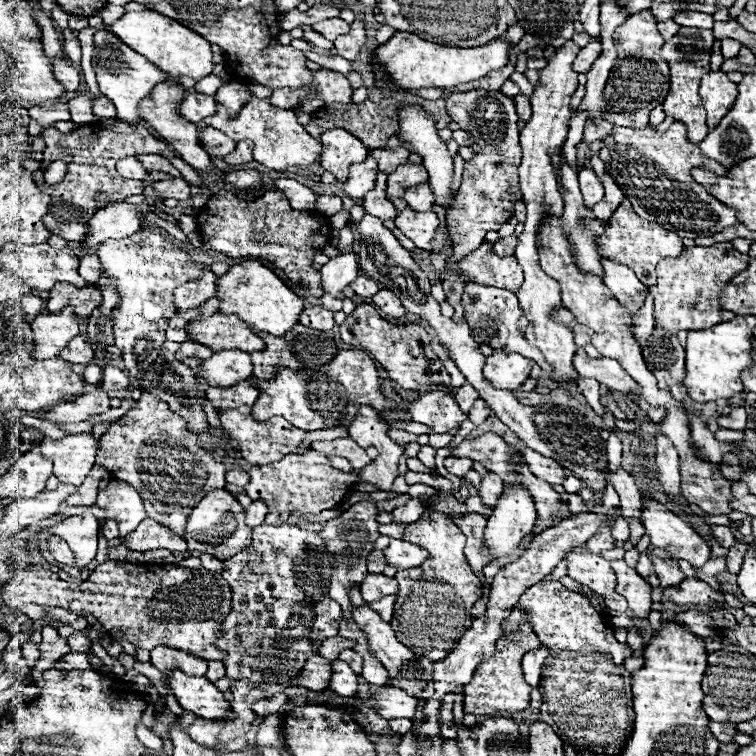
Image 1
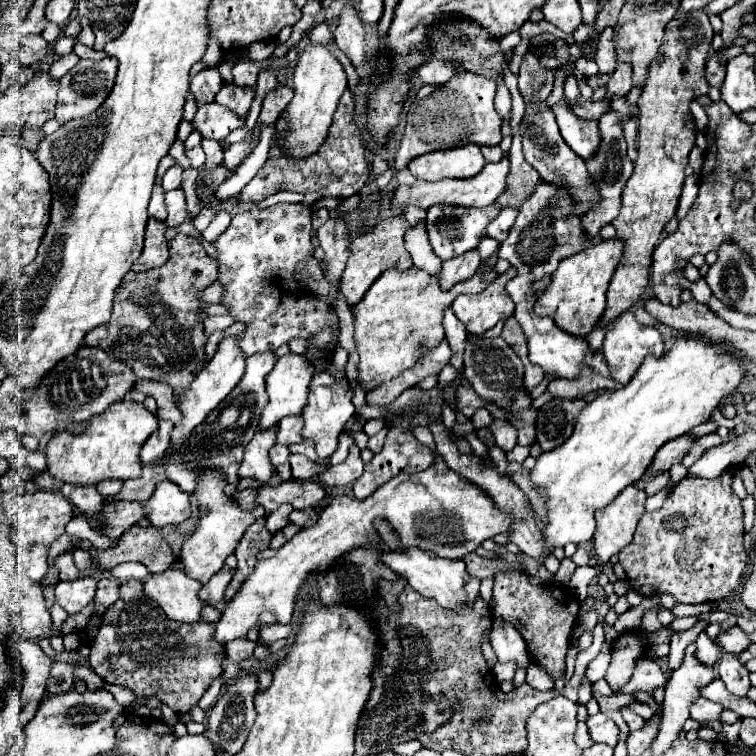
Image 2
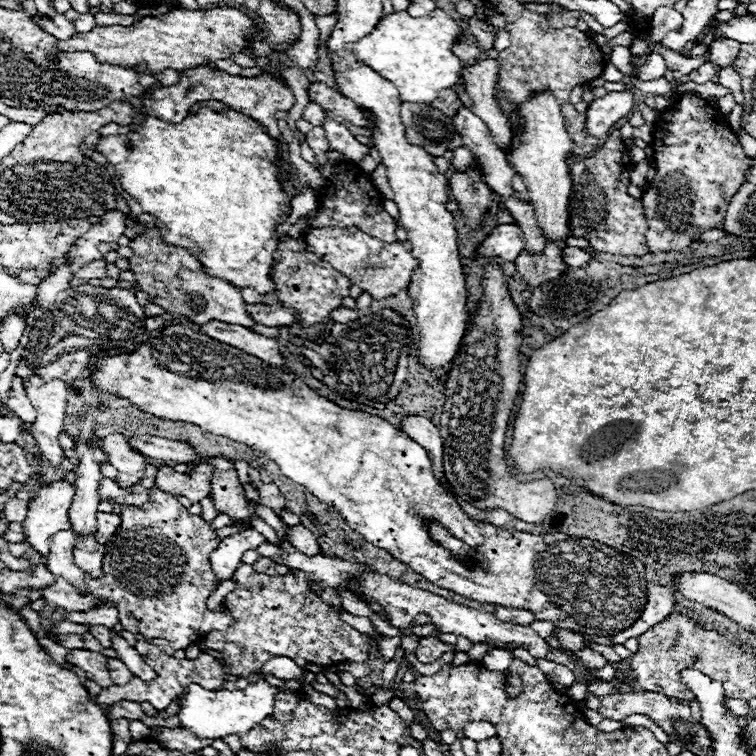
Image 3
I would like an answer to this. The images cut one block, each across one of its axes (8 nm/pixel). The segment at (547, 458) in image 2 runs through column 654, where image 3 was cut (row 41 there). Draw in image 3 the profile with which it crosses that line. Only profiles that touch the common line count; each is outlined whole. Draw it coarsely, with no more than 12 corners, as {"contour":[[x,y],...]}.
{"contour":[[442,10],[384,16],[356,56],[428,104],[460,82],[458,24]]}

